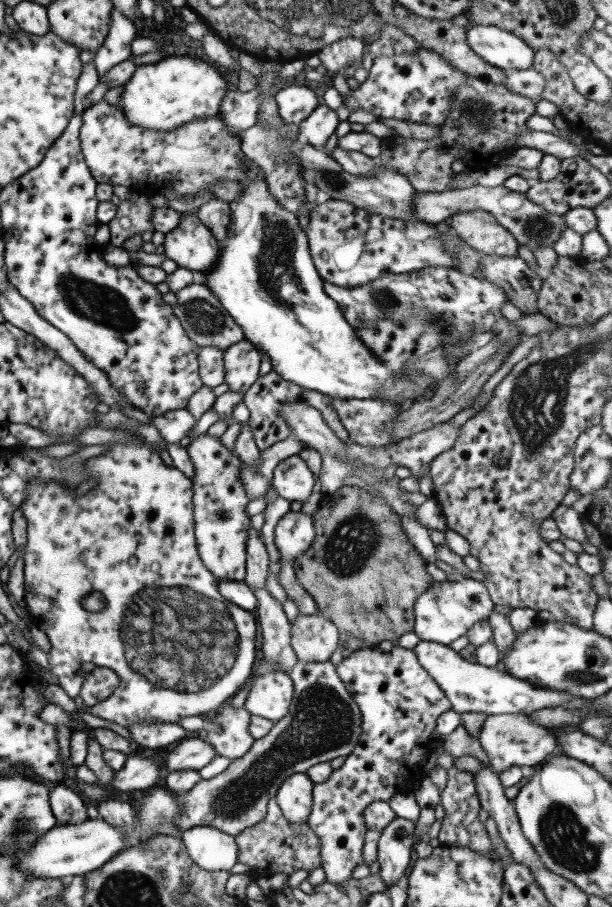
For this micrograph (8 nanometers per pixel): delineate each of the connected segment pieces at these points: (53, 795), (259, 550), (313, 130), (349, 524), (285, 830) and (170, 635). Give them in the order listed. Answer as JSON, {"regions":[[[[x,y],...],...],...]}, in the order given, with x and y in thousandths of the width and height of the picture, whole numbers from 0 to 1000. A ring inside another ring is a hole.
{"regions":[[[[96,863],[80,875],[83,896],[95,910],[131,908],[145,903],[142,888],[131,874],[106,863]]],[[[405,579],[404,632],[397,639],[410,649],[435,648],[443,617],[436,603],[420,585]]],[[[525,114],[511,121],[507,129],[489,138],[490,152],[510,161],[528,161],[547,147],[554,136],[549,123]]],[[[560,536],[556,540],[549,540],[541,547],[531,547],[523,553],[523,559],[516,562],[516,567],[510,569],[513,571],[515,581],[513,599],[510,599],[510,602],[507,602],[497,611],[480,616],[479,627],[482,628],[485,641],[495,645],[497,650],[500,650],[516,664],[516,669],[520,669],[523,678],[539,682],[552,691],[554,713],[559,717],[567,714],[574,718],[585,718],[596,713],[614,714],[618,709],[624,708],[624,706],[642,707],[644,705],[652,705],[662,697],[673,696],[678,687],[678,678],[675,675],[676,666],[688,655],[699,652],[712,642],[709,637],[696,631],[699,620],[688,614],[688,611],[676,604],[676,601],[670,599],[667,590],[660,588],[654,569],[642,564],[634,553],[627,551],[627,548],[608,547],[608,545],[601,545],[598,540],[592,540],[592,538]]],[[[451,879],[436,886],[435,900],[417,908],[400,913],[384,922],[389,934],[387,950],[408,955],[420,966],[441,966],[451,961],[475,965],[484,959],[520,957],[526,953],[523,923],[511,917],[503,907],[477,908],[471,906],[454,889]]],[[[186,486],[181,488],[173,488],[173,498],[170,501],[163,501],[163,503],[157,503],[157,505],[147,505],[144,507],[144,526],[157,527],[160,529],[160,534],[150,538],[141,545],[134,545],[134,547],[127,547],[114,540],[101,540],[101,534],[95,531],[92,528],[75,528],[75,531],[69,534],[65,528],[56,527],[49,528],[49,534],[46,534],[46,542],[42,542],[42,553],[39,553],[39,558],[33,560],[38,564],[39,571],[46,577],[46,595],[42,603],[39,605],[41,612],[38,615],[41,616],[39,623],[39,633],[41,633],[41,647],[39,647],[39,662],[42,664],[44,675],[49,679],[49,682],[57,687],[57,689],[69,695],[69,697],[75,698],[75,701],[80,703],[83,716],[82,716],[82,725],[80,732],[82,736],[88,743],[88,751],[93,753],[111,764],[114,770],[123,770],[129,766],[131,757],[134,756],[134,752],[137,748],[144,744],[144,741],[137,741],[131,738],[131,732],[134,730],[150,730],[157,734],[170,734],[170,736],[181,736],[190,741],[190,743],[196,748],[196,755],[180,765],[178,768],[170,771],[165,774],[160,774],[154,778],[144,781],[144,785],[150,787],[150,789],[160,789],[160,792],[170,792],[170,794],[176,794],[176,796],[190,796],[190,798],[196,798],[204,804],[209,804],[211,800],[219,800],[219,798],[245,798],[247,796],[294,796],[301,789],[330,789],[338,792],[340,789],[350,787],[356,784],[361,778],[374,774],[376,771],[402,754],[402,750],[412,745],[412,736],[415,736],[415,730],[418,730],[418,689],[420,689],[420,680],[413,675],[405,675],[405,673],[399,673],[399,670],[392,670],[392,668],[386,668],[386,666],[373,665],[356,653],[358,637],[350,635],[346,631],[340,628],[333,624],[330,616],[327,615],[325,609],[322,607],[320,593],[317,589],[320,587],[320,579],[317,579],[317,542],[314,541],[314,529],[306,527],[294,518],[288,515],[273,514],[265,508],[265,505],[260,501],[245,492],[240,491],[235,486],[229,486],[227,488],[194,488],[193,486]]]]}

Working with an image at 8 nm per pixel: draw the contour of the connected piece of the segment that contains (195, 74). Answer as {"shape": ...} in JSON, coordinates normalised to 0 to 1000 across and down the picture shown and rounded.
{"shape":[[[275,63],[253,71],[235,71],[222,74],[206,93],[201,93],[198,111],[194,117],[199,119],[203,129],[222,140],[235,144],[281,144],[297,138],[327,133],[346,129],[358,123],[368,101],[373,100],[373,93],[364,87],[363,77],[356,73],[343,73],[340,67],[314,63]]]}

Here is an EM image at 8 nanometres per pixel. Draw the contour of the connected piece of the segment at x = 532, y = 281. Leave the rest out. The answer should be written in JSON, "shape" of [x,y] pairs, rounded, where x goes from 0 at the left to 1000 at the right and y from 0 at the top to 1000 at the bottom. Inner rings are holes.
{"shape":[[[846,280],[843,283],[791,281],[784,284],[783,300],[786,307],[819,315],[830,322],[832,332],[853,345],[877,342],[877,324],[891,302],[866,297]]]}

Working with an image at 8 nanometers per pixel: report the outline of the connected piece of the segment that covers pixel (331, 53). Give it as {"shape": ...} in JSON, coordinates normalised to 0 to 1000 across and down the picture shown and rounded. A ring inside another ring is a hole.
{"shape":[[[567,41],[529,51],[516,61],[526,68],[525,76],[551,80],[552,77],[574,74],[578,68],[592,65],[598,51],[596,44]]]}

